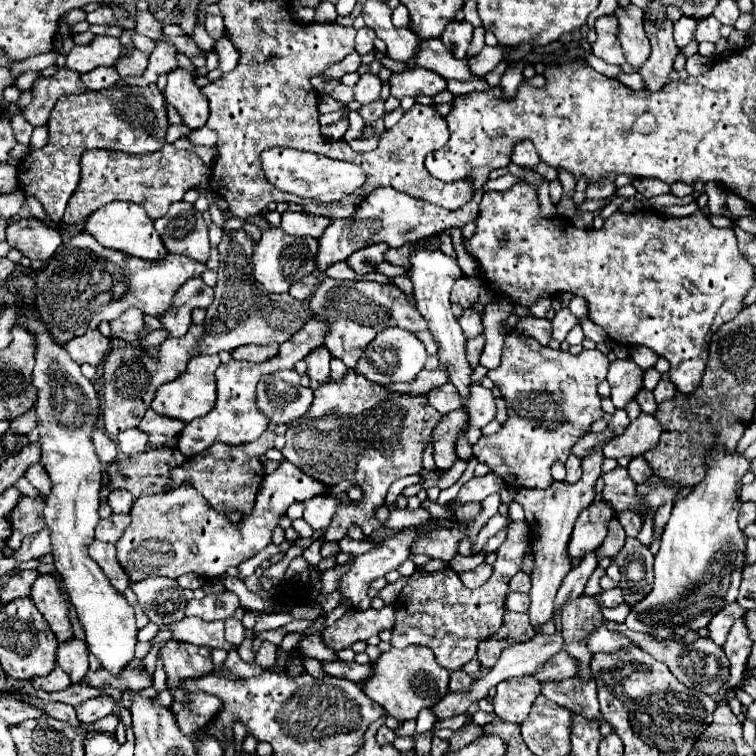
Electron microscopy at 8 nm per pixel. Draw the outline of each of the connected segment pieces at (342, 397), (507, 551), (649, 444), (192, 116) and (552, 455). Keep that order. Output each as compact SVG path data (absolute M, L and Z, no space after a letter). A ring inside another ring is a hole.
M348 370L342 382L318 386L312 408L300 416L300 420L294 420L292 428L288 428L282 454L302 472L326 486L334 486L348 478L364 490L362 500L347 506L338 505L322 540L342 540L352 524L358 524L366 536L380 528L380 522L372 516L374 508L384 504L384 496L394 480L420 472L424 446L440 416L442 414L428 406L426 396L388 392L354 370Z
M512 522L508 526L508 536L504 544L496 550L496 568L488 582L480 588L466 588L460 580L460 576L448 568L444 572L432 572L432 574L412 574L410 582L416 584L414 588L410 586L408 590L398 594L394 606L396 609L396 621L394 630L416 630L410 636L410 644L420 644L426 646L434 652L438 664L446 670L458 670L466 662L470 662L476 656L476 648L480 640L486 640L500 628L502 624L502 614L504 614L504 600L508 596L508 580L522 570L522 560L524 552L528 548L530 532L526 522L516 524ZM430 586L436 586L430 588ZM426 630L426 632L420 632Z
M640 414L630 426L616 438L612 438L604 446L606 458L622 458L622 456L642 456L646 450L656 448L660 440L662 428L660 422L650 414Z
M182 68L172 70L168 74L164 98L178 110L182 124L186 124L188 128L202 128L206 126L210 108L208 98L202 96L198 86L194 84L194 76L196 70L182 70Z
M512 330L504 340L500 366L488 372L488 378L500 388L502 398L508 402L508 420L502 424L500 432L496 432L494 436L482 436L476 442L474 456L478 456L480 462L488 464L490 470L502 476L512 488L548 488L548 484L552 484L552 462L566 462L572 444L590 430L590 424L594 420L600 420L604 416L600 408L602 398L596 388L606 378L608 366L610 360L596 348L582 350L574 356L569 351L536 344L536 340L524 336L520 330Z

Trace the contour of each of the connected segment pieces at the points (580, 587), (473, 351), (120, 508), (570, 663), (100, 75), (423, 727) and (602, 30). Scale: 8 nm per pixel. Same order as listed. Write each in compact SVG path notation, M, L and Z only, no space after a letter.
M588 552L588 554L568 572L568 576L564 578L564 582L562 582L560 590L558 590L558 596L556 596L554 606L556 606L556 608L562 608L562 604L564 604L566 600L580 596L580 594L584 592L584 586L586 586L590 574L596 570L596 566L598 566L596 552Z
M480 334L476 338L470 338L466 342L466 356L468 356L468 362L472 364L472 368L478 366L478 358L480 358L482 348L484 348L484 334Z
M114 490L108 496L108 504L112 506L112 512L116 512L116 514L130 514L132 504L134 504L134 498L132 498L130 492Z
M560 650L540 672L536 672L534 676L540 680L540 682L546 682L546 680L566 680L566 678L572 678L580 672L580 662L576 658L572 658L566 650Z
M96 68L88 74L82 74L80 78L82 78L82 84L86 86L86 90L90 90L90 92L110 88L120 80L116 74L116 68Z
M422 710L418 720L416 720L416 734L422 734L422 732L428 732L432 726L436 724L436 718L432 714L432 710Z
M602 16L596 20L598 40L592 46L594 56L602 58L608 64L622 64L624 54L618 40L618 20L614 16Z

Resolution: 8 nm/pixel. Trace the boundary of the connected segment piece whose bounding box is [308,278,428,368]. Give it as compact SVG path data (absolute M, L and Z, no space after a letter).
M324 278L316 286L316 292L310 296L308 308L312 316L320 316L320 320L328 320L328 336L324 340L324 346L330 350L334 358L342 360L348 368L356 366L364 348L384 328L398 326L408 332L418 332L428 328L420 312L416 312L416 308L408 302L404 292L400 292L394 284Z

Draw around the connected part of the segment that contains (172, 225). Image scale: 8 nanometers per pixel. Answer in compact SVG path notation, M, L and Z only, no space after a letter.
M184 200L172 204L168 214L154 222L154 228L170 254L184 254L196 262L208 260L208 226L202 212L198 212L192 204Z

